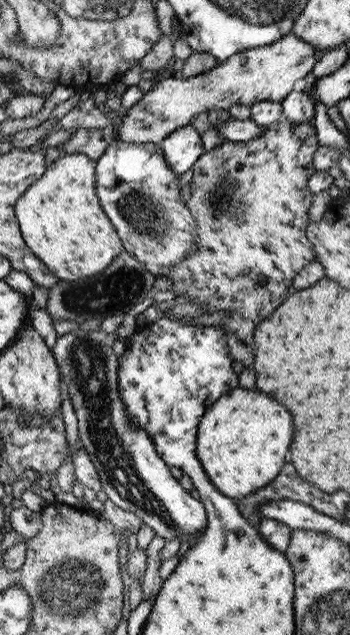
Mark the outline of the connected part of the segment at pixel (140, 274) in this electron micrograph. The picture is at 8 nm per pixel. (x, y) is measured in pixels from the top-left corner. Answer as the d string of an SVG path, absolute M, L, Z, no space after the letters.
M123 250L101 273L80 280L58 280L49 289L45 310L52 319L68 319L82 323L86 319L100 319L112 315L126 315L153 292L154 274L132 254Z

